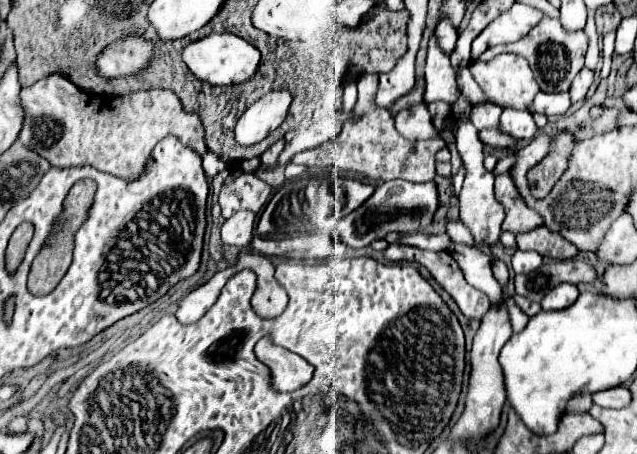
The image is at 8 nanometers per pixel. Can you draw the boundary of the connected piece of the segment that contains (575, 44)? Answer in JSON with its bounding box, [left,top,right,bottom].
[479,16,587,92]

